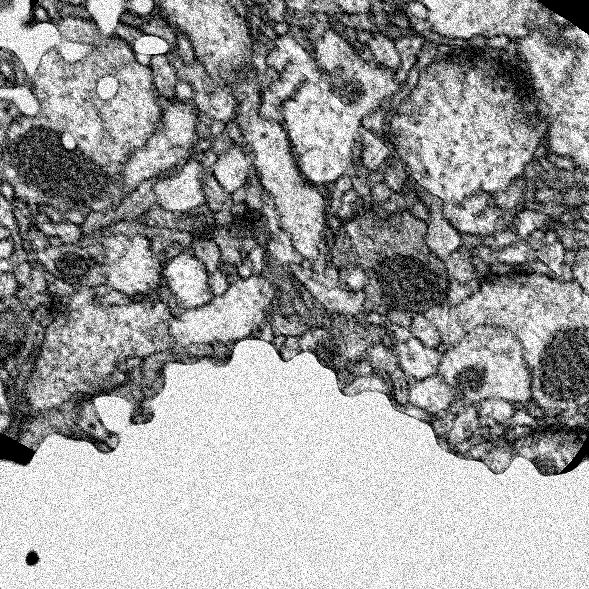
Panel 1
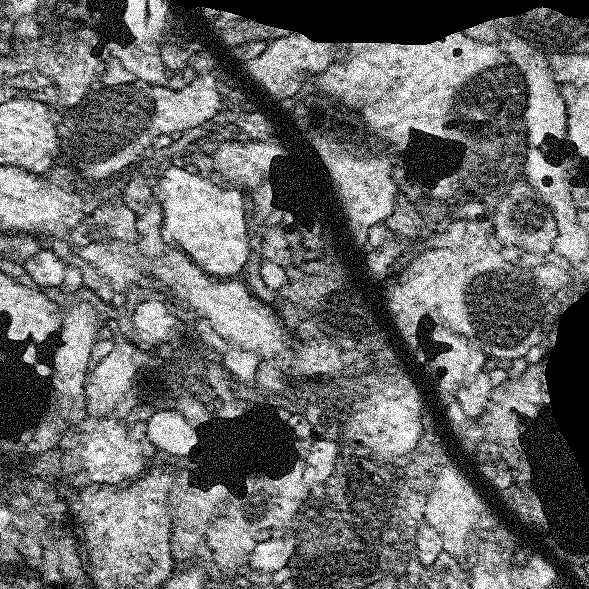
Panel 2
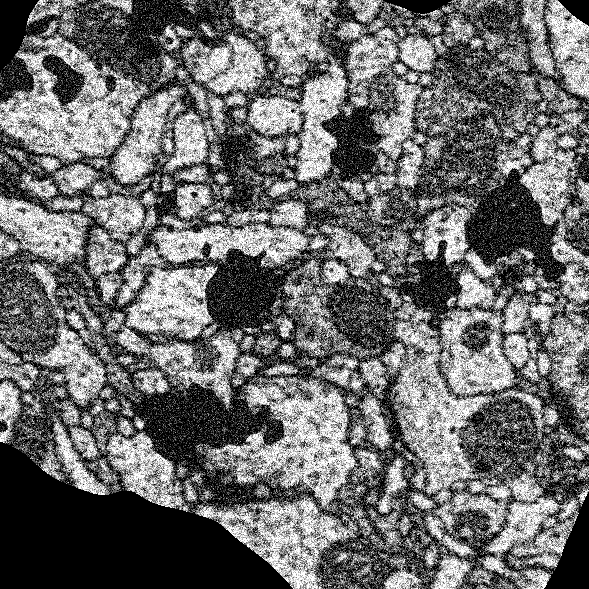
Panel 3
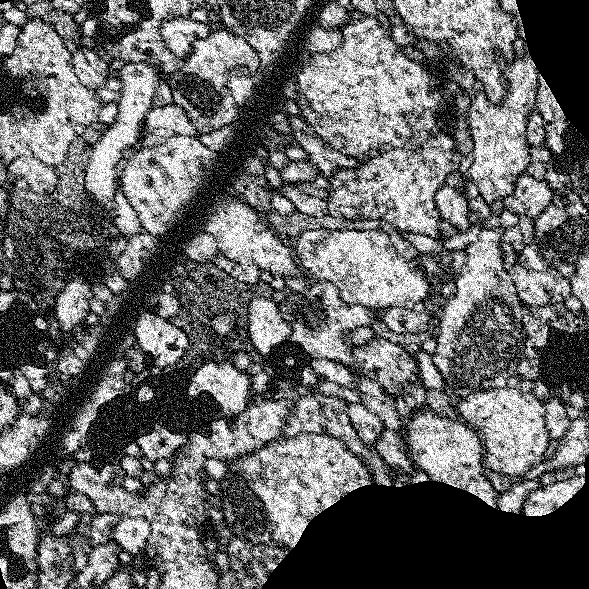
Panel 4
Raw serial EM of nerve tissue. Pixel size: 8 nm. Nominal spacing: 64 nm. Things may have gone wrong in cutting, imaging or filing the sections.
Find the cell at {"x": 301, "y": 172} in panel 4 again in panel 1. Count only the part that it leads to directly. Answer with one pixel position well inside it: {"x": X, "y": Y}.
{"x": 394, "y": 176}

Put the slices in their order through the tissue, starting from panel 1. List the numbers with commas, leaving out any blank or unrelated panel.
1, 3, 2, 4

